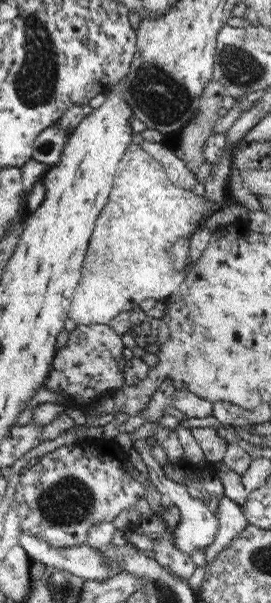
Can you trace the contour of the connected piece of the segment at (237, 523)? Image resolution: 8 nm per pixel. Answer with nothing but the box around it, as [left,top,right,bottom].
[205,497,249,560]

